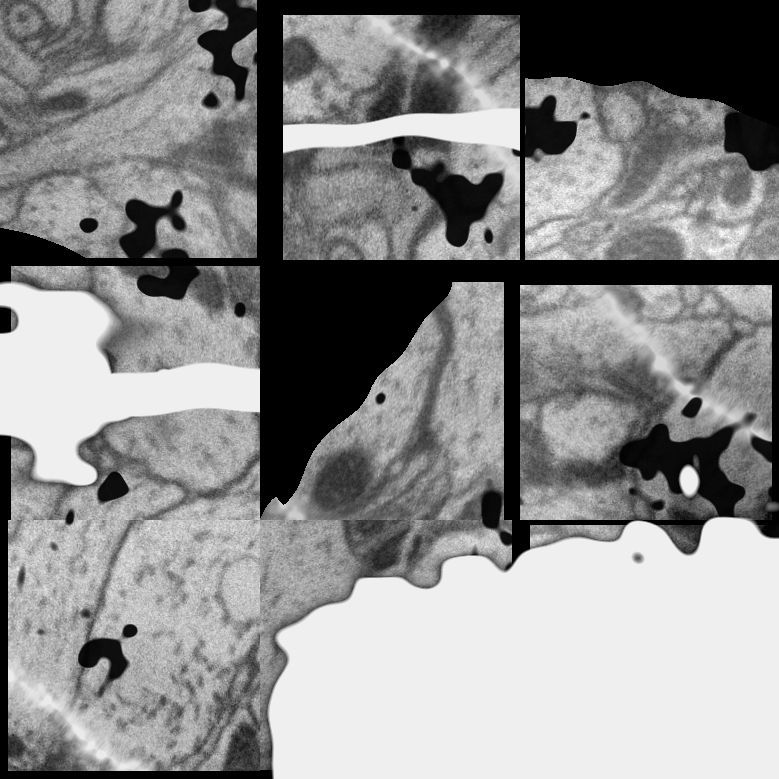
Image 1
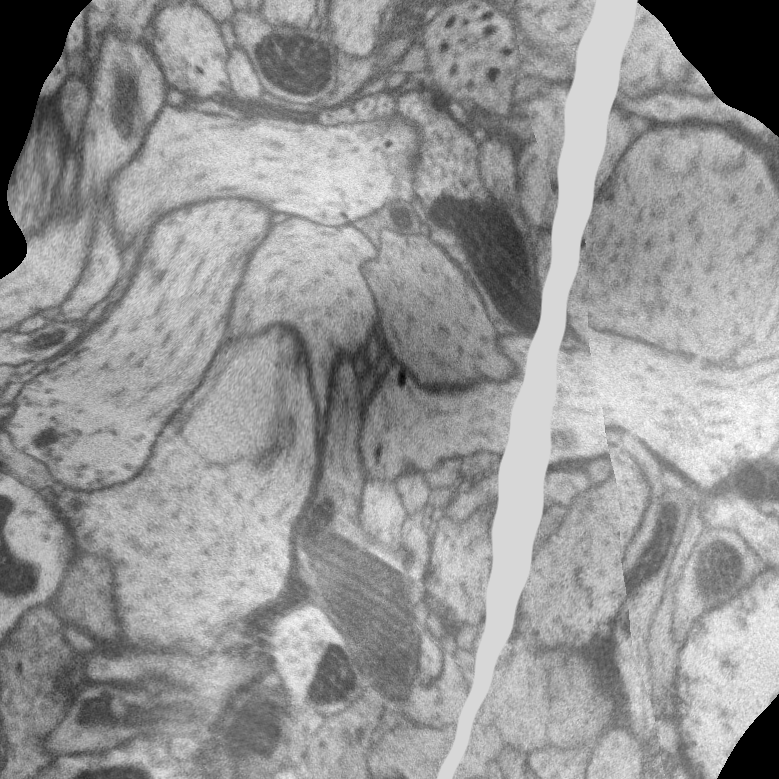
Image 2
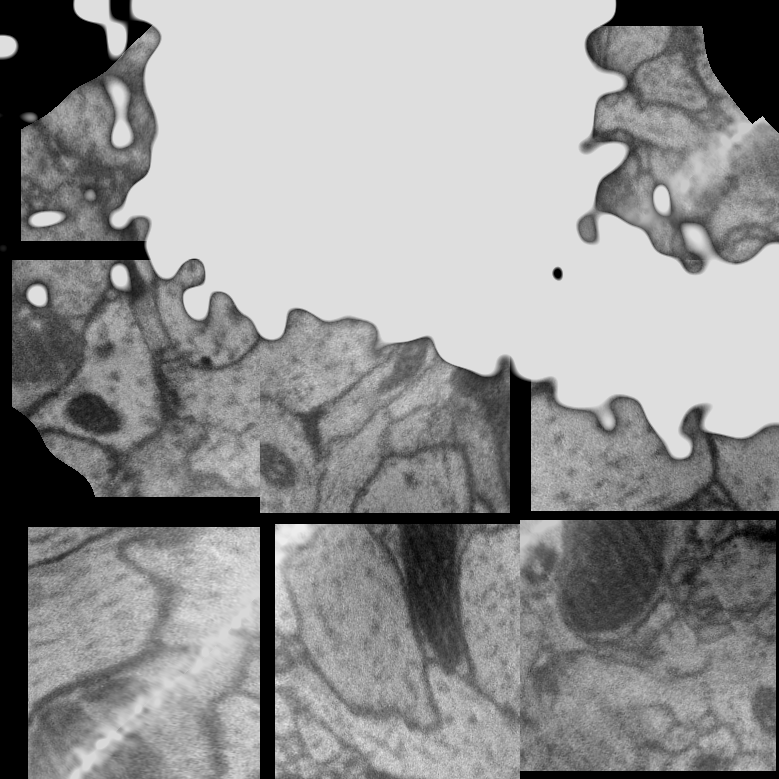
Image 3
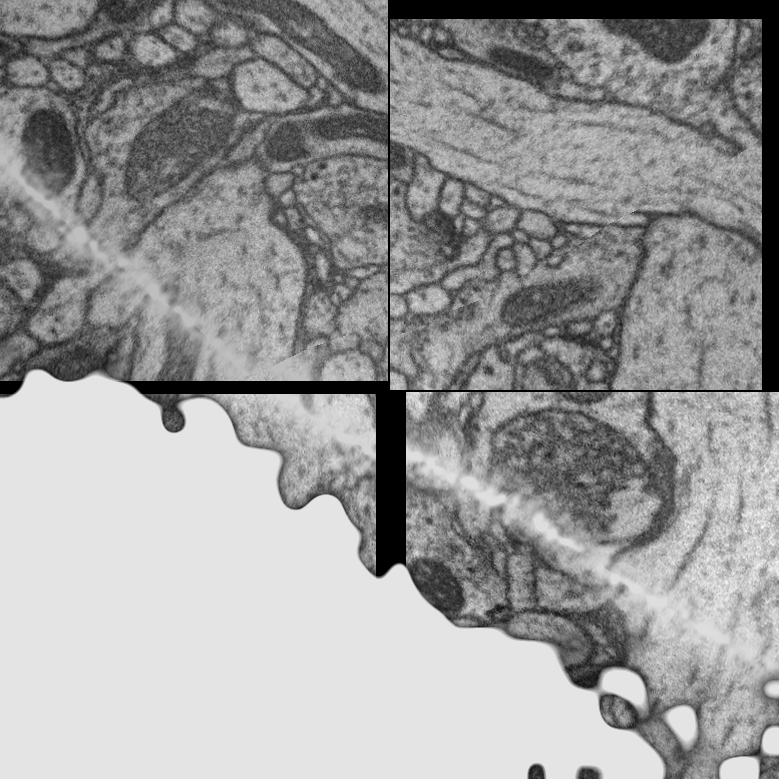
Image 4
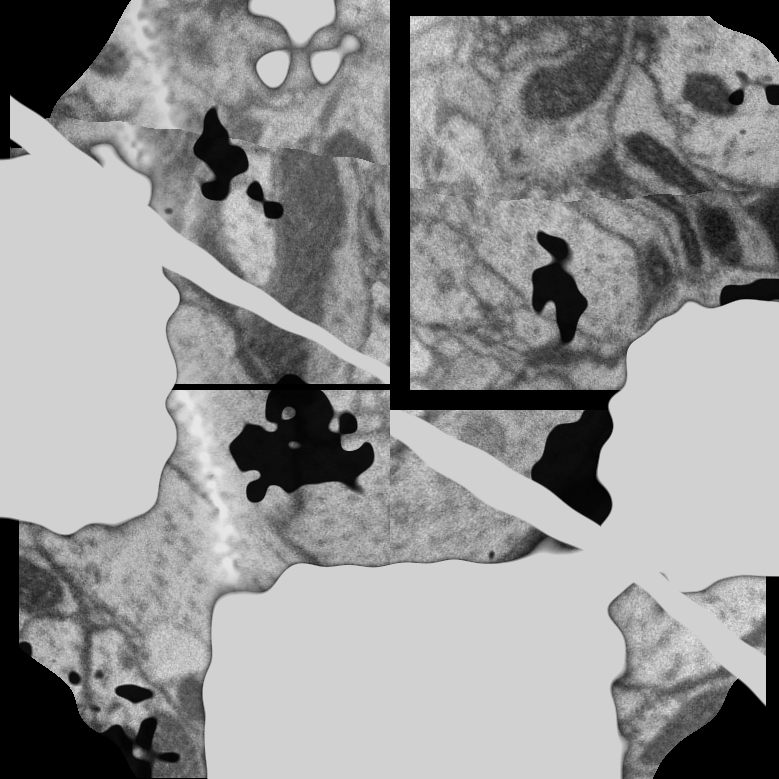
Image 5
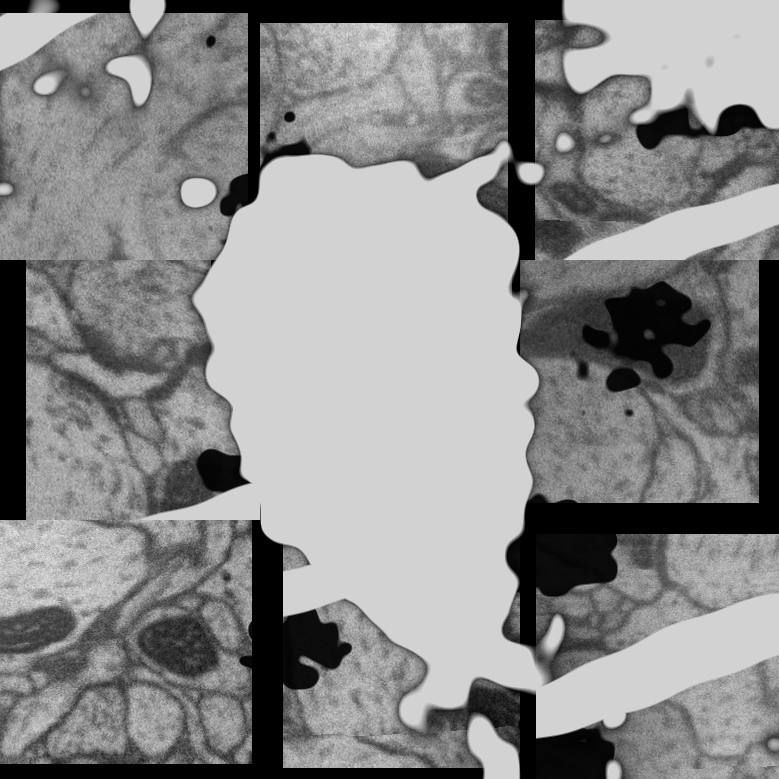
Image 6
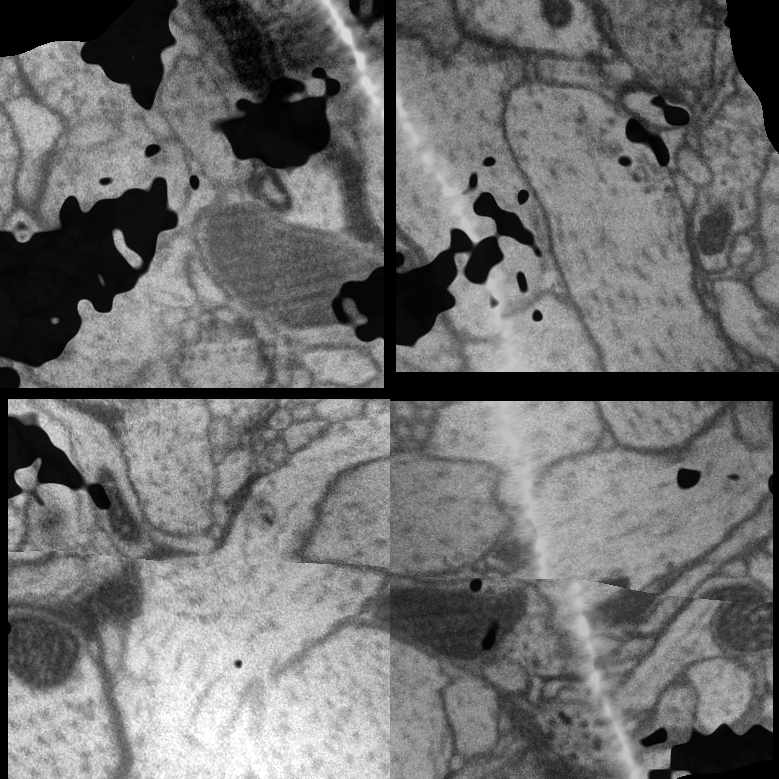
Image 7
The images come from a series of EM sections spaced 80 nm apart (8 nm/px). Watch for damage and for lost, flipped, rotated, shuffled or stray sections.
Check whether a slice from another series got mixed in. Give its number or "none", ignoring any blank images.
4

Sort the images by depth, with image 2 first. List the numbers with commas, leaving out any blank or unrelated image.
2, 7, 3, 6, 5, 1

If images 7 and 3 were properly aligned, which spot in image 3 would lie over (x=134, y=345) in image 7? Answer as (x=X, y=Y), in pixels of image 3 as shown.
(x=741, y=648)

